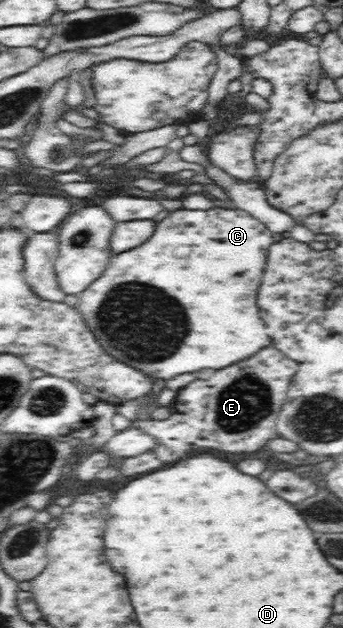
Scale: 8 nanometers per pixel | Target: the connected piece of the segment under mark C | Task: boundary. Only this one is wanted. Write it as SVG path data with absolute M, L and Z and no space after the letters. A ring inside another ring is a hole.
M223 206L211 210L182 208L168 216L155 226L147 242L125 254L114 254L101 278L77 295L77 308L101 348L119 363L137 368L137 372L141 370L152 383L203 368L219 370L251 358L269 346L257 308L257 290L267 262L267 250L274 243L272 232L247 212ZM133 294L139 294L139 302Z

